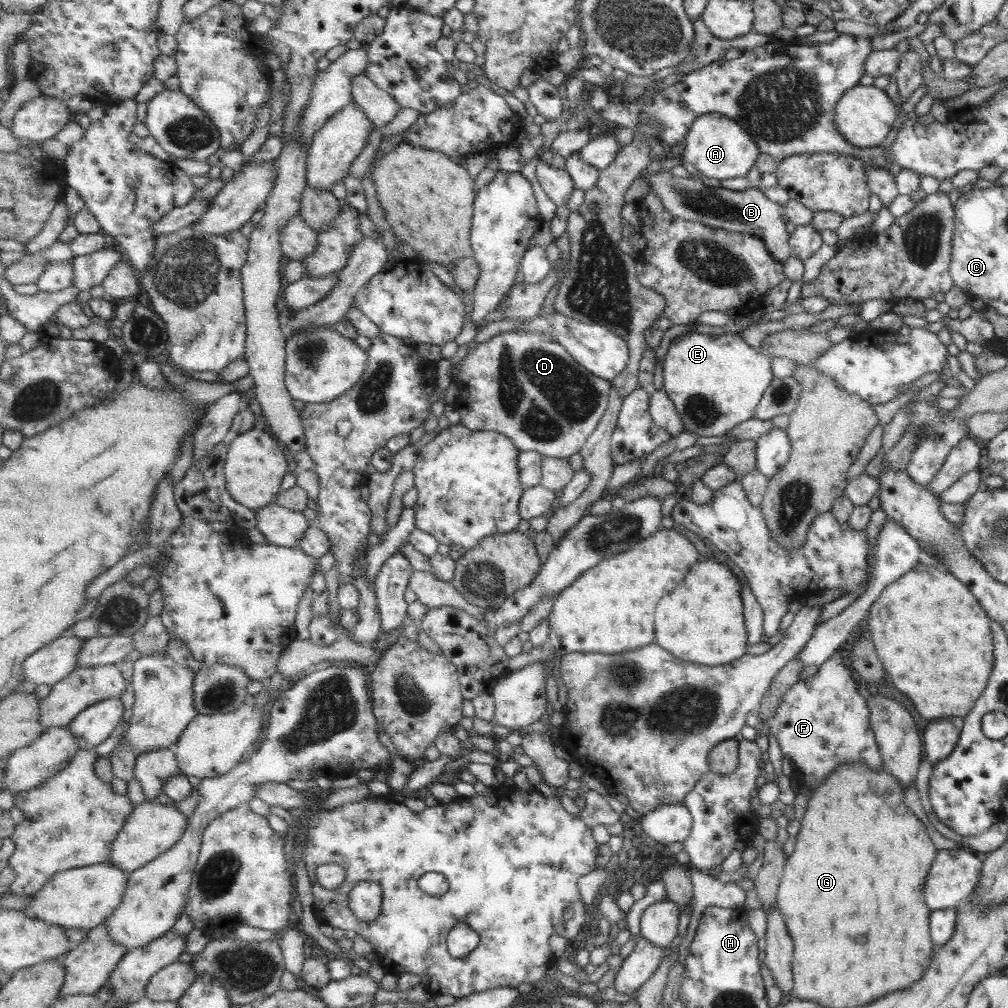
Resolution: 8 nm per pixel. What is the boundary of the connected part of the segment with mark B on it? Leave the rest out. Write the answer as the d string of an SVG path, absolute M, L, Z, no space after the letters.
M672 169L662 170L644 177L651 182L650 192L658 192L666 206L678 217L725 231L757 235L765 242L774 260L780 263L786 262L791 256L790 225L785 223L784 207L768 199L760 188L741 192L733 192L723 187L709 190L696 178L696 174L686 170L681 170L679 174L674 174Z

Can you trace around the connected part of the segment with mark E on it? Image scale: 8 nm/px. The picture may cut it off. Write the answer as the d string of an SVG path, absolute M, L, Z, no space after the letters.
M695 332L678 336L670 345L663 364L665 390L677 406L678 413L685 425L685 430L698 437L723 437L738 424L755 418L755 411L775 377L771 369L773 358L770 354L754 350L740 336L735 334L703 334Z

